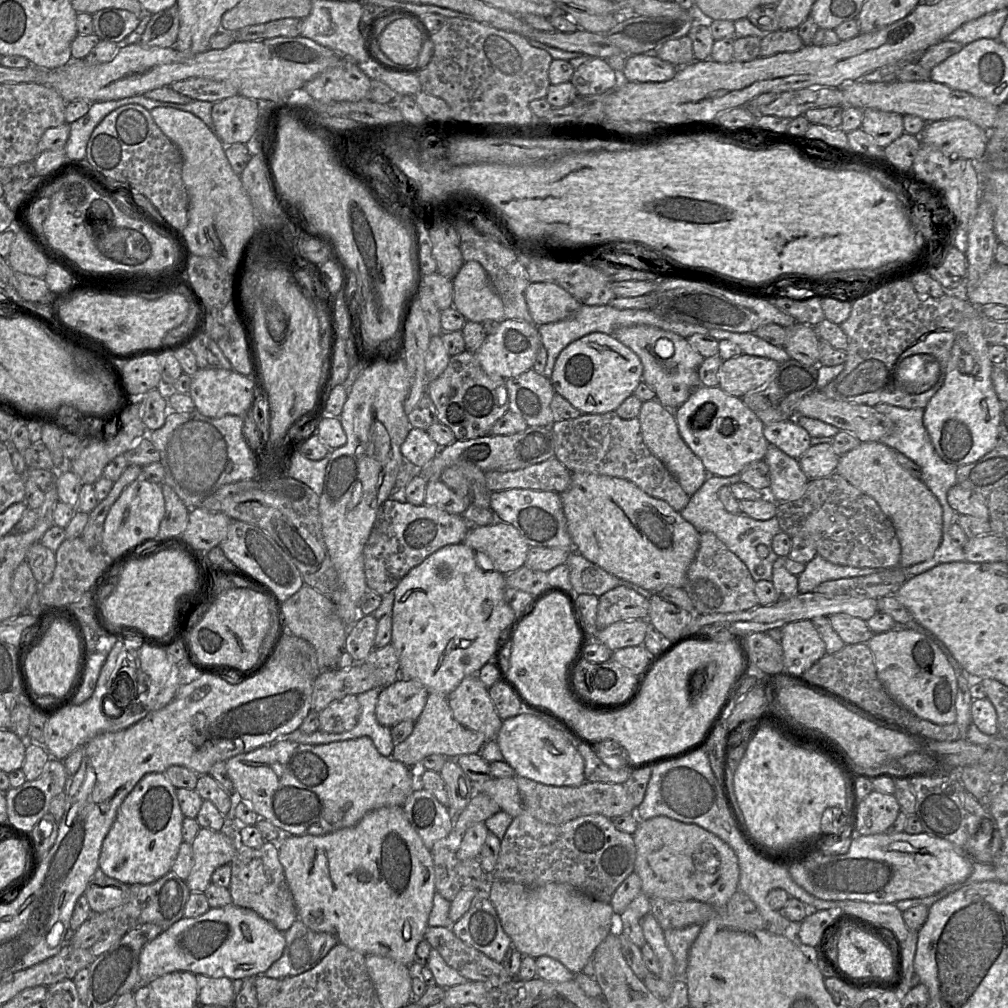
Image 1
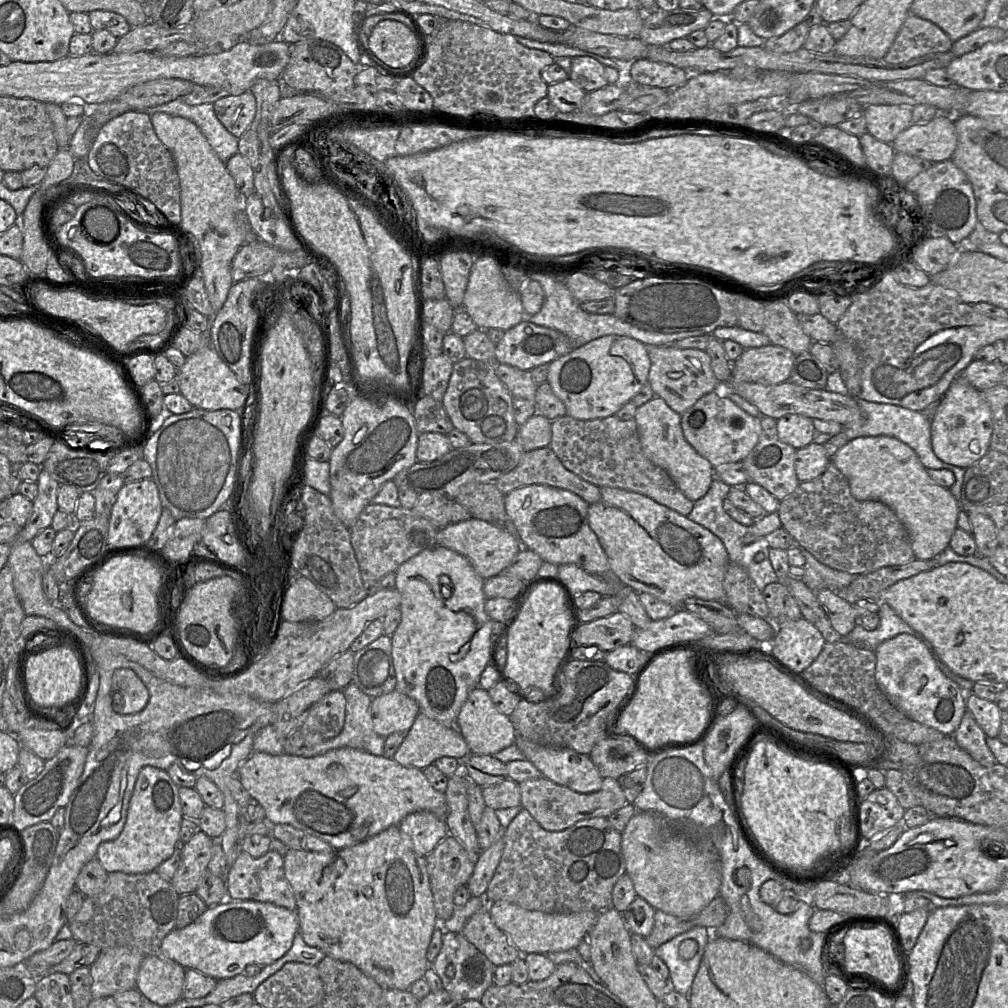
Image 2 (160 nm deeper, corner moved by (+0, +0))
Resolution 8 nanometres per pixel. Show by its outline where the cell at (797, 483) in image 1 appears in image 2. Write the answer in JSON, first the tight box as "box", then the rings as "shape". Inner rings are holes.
{"box":[743,416,800,501],"shape":[[[760,416],[761,433],[758,442],[747,457],[744,458],[743,465],[749,481],[762,486],[781,501],[788,497],[800,482],[794,468],[797,449],[779,439],[776,420],[768,416]]]}

